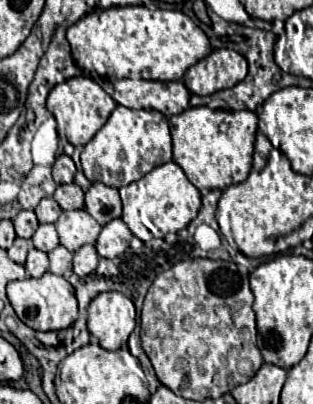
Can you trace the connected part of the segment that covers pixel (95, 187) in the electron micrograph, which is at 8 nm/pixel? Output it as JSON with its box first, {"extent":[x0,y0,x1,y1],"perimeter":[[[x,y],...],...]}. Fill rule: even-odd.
{"extent":[86,182,122,226],"perimeter":[[[100,182],[92,184],[90,190],[86,192],[86,212],[102,226],[108,224],[110,220],[120,218],[122,206],[118,190]]]}

